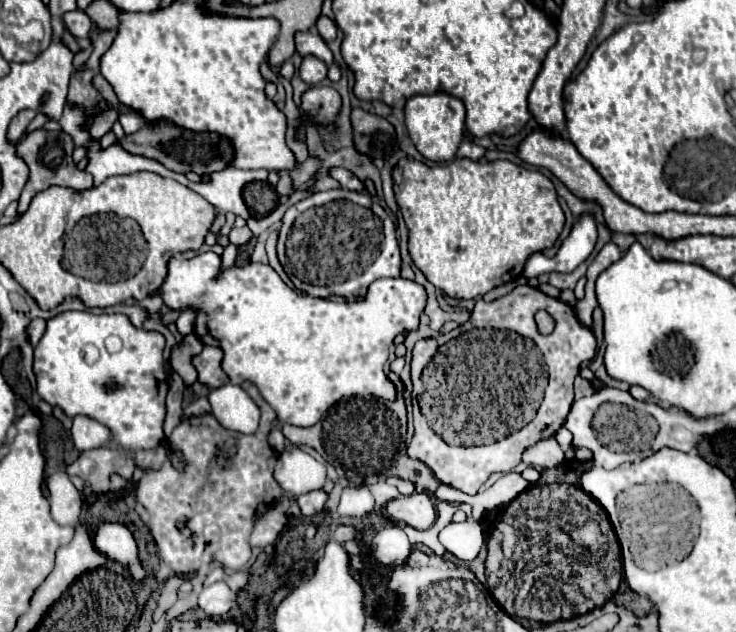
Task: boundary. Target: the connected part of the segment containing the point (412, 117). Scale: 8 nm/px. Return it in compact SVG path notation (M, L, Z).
M437 91L431 95L413 95L405 103L405 125L411 141L415 143L417 151L429 161L451 161L455 151L463 139L463 123L465 123L465 107L463 101Z

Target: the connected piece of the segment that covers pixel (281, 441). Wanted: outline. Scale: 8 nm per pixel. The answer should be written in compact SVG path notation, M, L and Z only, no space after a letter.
M272 429L272 431L270 431L270 433L269 433L268 441L269 441L269 444L271 445L271 447L275 451L277 451L279 453L282 453L284 451L285 445L286 445L286 439L283 436L281 431Z

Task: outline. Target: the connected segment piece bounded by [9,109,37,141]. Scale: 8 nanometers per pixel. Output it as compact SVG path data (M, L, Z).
M25 109L21 111L9 125L9 141L21 141L23 135L25 135L25 129L27 125L31 123L31 119L37 115L33 109Z

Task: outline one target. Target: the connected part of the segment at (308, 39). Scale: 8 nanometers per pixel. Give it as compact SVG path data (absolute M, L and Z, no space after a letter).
M305 31L305 33L297 33L295 37L295 45L297 45L297 53L301 55L301 59L313 55L317 59L321 59L327 65L333 65L333 53L327 47L327 43L315 33L315 31Z

